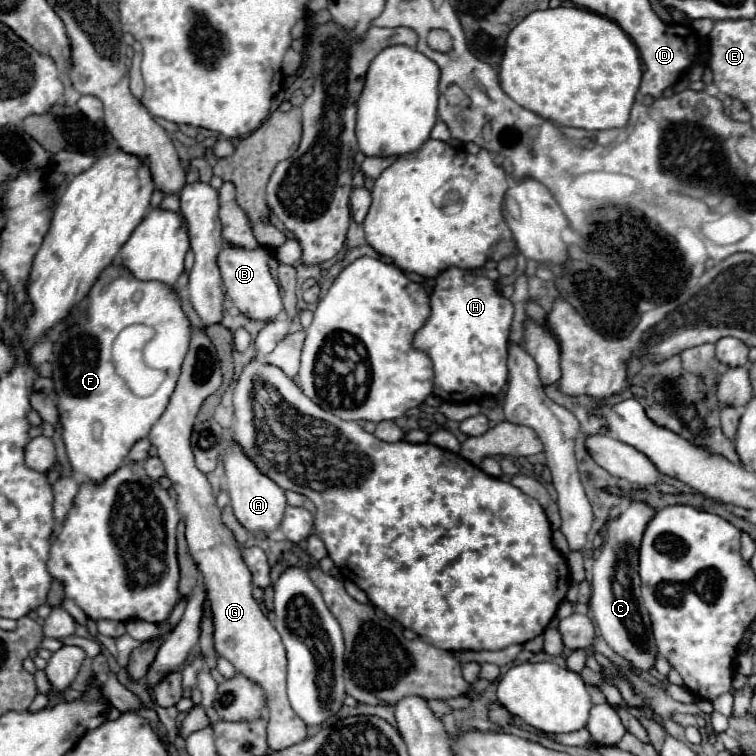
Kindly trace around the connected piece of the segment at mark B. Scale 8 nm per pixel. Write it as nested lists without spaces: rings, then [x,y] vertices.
[[[224,245],[224,249],[218,255],[218,265],[228,297],[234,301],[234,305],[240,309],[242,315],[254,321],[272,321],[282,313],[280,289],[274,277],[270,275],[268,259],[270,259],[270,251],[264,247],[232,249],[230,245]]]

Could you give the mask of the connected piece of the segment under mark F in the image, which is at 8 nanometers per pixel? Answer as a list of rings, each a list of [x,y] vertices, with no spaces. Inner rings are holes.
[[[116,263],[100,273],[88,295],[70,311],[66,321],[70,327],[54,341],[52,361],[62,439],[72,469],[84,473],[90,481],[104,481],[108,473],[114,473],[126,461],[130,447],[138,439],[144,439],[164,413],[190,347],[192,325],[182,311],[182,299],[174,287],[160,281],[140,281],[124,265]],[[136,291],[142,291],[138,303],[134,303]],[[132,323],[144,323],[156,329],[156,337],[144,349],[144,361],[152,367],[166,369],[164,383],[148,397],[134,395],[112,365],[112,343]]]

